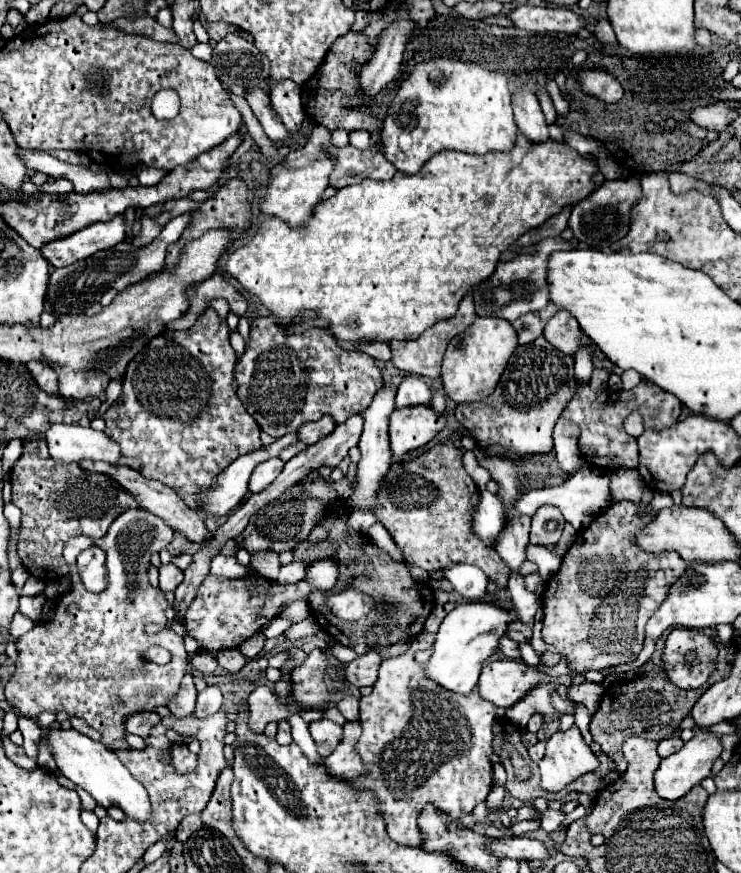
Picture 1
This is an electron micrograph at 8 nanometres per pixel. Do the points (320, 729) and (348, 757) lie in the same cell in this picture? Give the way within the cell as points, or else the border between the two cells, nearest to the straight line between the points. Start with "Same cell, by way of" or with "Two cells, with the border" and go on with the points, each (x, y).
Two cells, with the border (323, 759), (326, 759), (332, 752), (334, 752), (334, 750), (338, 747), (338, 744), (340, 744), (340, 742), (342, 741), (343, 726)

